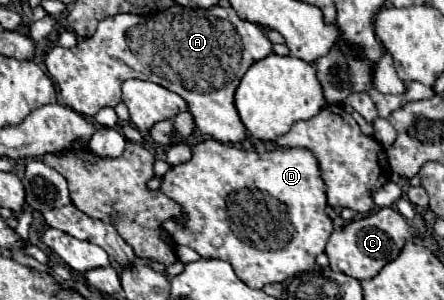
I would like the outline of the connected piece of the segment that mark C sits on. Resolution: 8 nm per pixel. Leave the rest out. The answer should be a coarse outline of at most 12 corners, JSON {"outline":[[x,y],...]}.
{"outline":[[395,208],[335,230],[333,270],[377,276],[409,238],[423,236]]}

